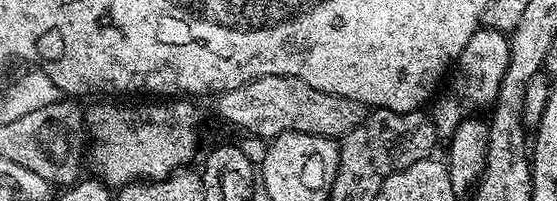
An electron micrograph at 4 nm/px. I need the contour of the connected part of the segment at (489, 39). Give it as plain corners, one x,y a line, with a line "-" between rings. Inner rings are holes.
479,29
472,33
472,37
468,37
468,45
464,45
464,49
456,60
456,66
453,68
454,76
452,76
453,71
449,76
450,88
447,89
446,95
439,94
433,100
435,103
432,118
439,136
450,136
467,117
481,112
478,111
481,107
493,108
502,88
504,73
508,69
509,56
510,41
501,31

